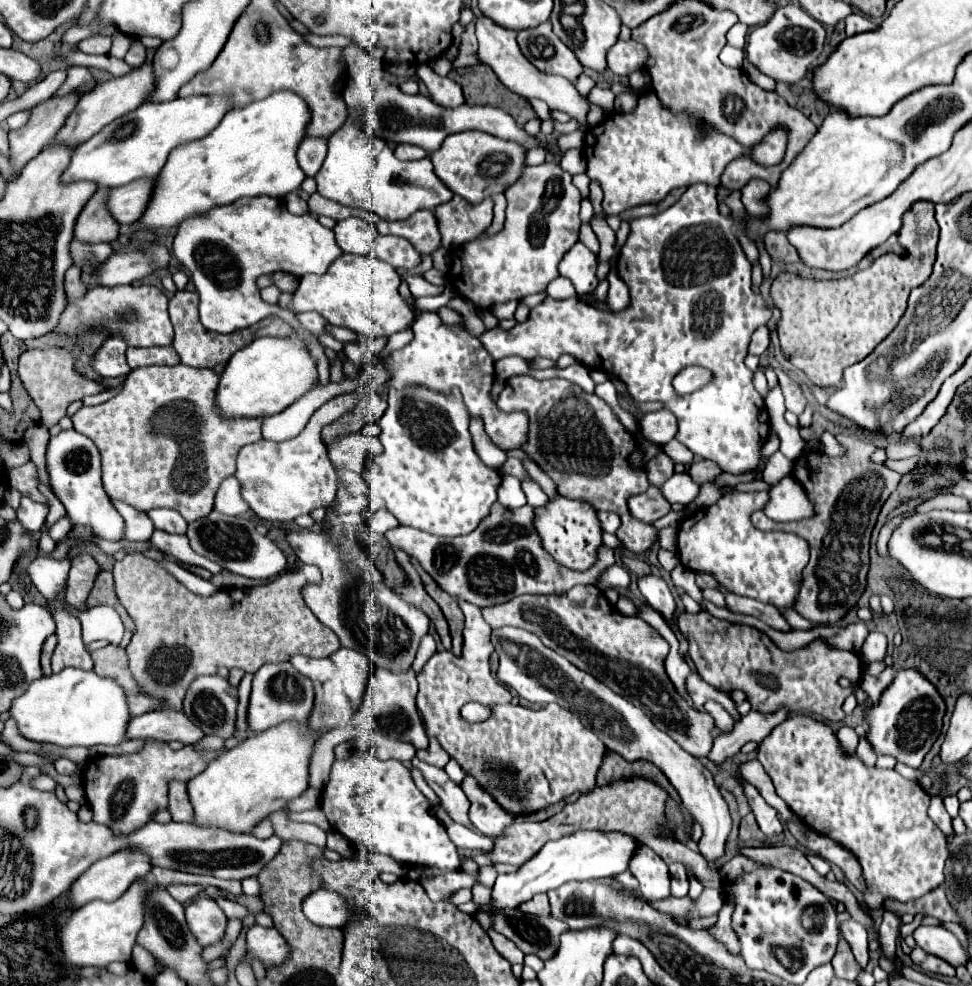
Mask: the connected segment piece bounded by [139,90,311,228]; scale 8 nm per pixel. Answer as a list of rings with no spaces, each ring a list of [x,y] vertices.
[[[285,90],[275,92],[265,100],[251,102],[245,108],[227,112],[211,134],[201,140],[183,144],[171,152],[161,174],[155,178],[151,200],[139,224],[147,228],[177,228],[183,220],[209,214],[215,206],[231,204],[243,196],[267,194],[273,198],[283,198],[287,192],[299,190],[301,182],[305,180],[305,174],[295,160],[295,150],[305,138],[305,126],[309,124],[309,116],[311,114],[307,104],[297,94]]]

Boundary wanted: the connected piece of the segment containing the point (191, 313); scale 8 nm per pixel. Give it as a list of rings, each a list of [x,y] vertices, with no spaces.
[[[189,290],[177,292],[169,300],[169,316],[171,316],[171,324],[175,328],[173,346],[175,346],[181,362],[187,364],[187,366],[195,366],[195,368],[215,368],[217,364],[227,364],[229,358],[237,350],[249,346],[249,342],[253,342],[255,338],[261,338],[261,336],[291,338],[293,336],[293,328],[287,322],[283,322],[279,316],[267,316],[265,320],[257,322],[255,326],[249,326],[245,330],[237,330],[233,334],[215,334],[215,332],[205,330],[203,324],[199,322],[197,306],[199,306],[199,296],[197,296],[197,292],[189,292]]]

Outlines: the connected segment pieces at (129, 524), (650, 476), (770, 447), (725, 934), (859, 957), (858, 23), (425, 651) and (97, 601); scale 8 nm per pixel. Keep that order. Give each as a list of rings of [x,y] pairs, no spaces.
[[[113,502],[113,504],[125,520],[125,536],[127,538],[151,538],[155,528],[153,528],[153,522],[149,520],[149,516],[145,512],[139,512],[139,510],[131,508],[129,504],[123,504],[123,502]]]
[[[661,452],[657,458],[653,458],[649,464],[647,464],[647,480],[651,486],[655,488],[661,488],[665,484],[667,478],[673,476],[673,462]]]
[[[770,435],[761,449],[761,460],[759,461],[760,468],[757,480],[762,480],[763,460],[770,458],[776,451],[779,450],[780,440],[777,435]]]
[[[727,898],[719,910],[717,922],[711,926],[711,932],[719,942],[723,942],[729,948],[729,952],[737,954],[739,952],[739,940],[737,940],[737,934],[733,934],[731,916],[733,916],[733,898]]]
[[[855,920],[841,922],[839,930],[841,930],[843,938],[849,942],[855,960],[865,968],[865,964],[869,960],[869,952],[867,952],[867,930],[859,922],[855,922]]]
[[[849,14],[845,18],[845,34],[847,36],[855,36],[855,34],[861,34],[861,32],[869,32],[877,28],[877,22],[867,18],[867,16],[861,16],[861,14]]]
[[[425,636],[425,640],[421,640],[421,646],[419,646],[419,652],[417,652],[417,658],[413,662],[413,670],[417,674],[421,674],[421,664],[425,660],[429,660],[429,656],[435,652],[435,640],[431,636]]]
[[[101,572],[95,580],[95,586],[89,594],[89,600],[87,600],[89,608],[93,606],[101,606],[101,604],[109,604],[117,610],[117,614],[121,614],[121,620],[123,620],[123,626],[129,628],[133,632],[133,620],[129,618],[129,614],[125,612],[125,608],[119,604],[117,596],[115,596],[115,590],[113,590],[113,576],[111,572]]]

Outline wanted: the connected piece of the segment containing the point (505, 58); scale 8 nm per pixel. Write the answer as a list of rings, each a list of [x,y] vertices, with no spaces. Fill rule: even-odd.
[[[479,16],[477,18],[477,40],[479,40],[479,50],[477,50],[477,58],[479,62],[487,64],[493,68],[493,72],[497,74],[497,78],[515,94],[523,96],[523,98],[539,98],[543,102],[549,104],[551,110],[561,110],[561,112],[567,112],[569,116],[575,116],[579,118],[583,124],[585,122],[585,114],[589,110],[589,100],[581,98],[579,92],[575,90],[575,86],[565,80],[563,76],[553,76],[553,74],[545,74],[545,72],[539,72],[519,50],[517,42],[515,42],[515,36],[517,32],[515,30],[507,30],[499,24],[495,24],[493,20],[485,18],[485,16]]]

